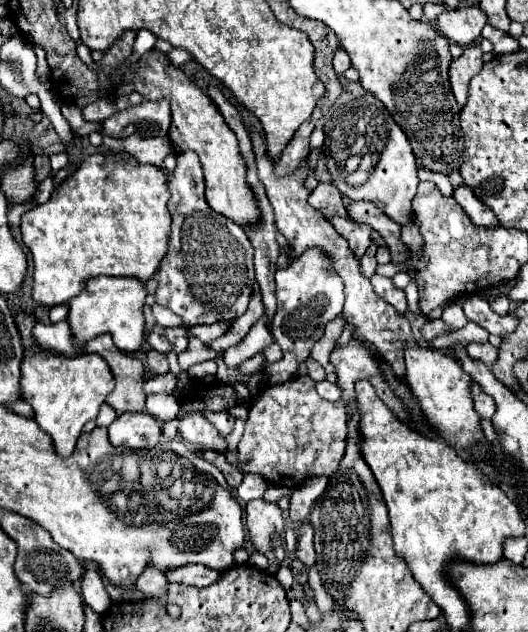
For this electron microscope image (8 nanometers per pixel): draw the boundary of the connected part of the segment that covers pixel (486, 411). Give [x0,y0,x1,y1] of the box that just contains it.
[473,385,495,419]

